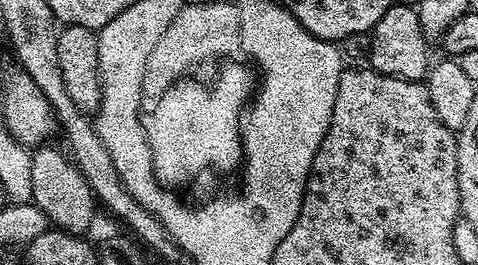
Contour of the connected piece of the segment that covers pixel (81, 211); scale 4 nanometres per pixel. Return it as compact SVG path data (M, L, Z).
M46 145L39 146L31 154L32 201L50 218L57 230L85 236L86 230L94 223L96 200L92 189L65 150L49 151L48 148Z

